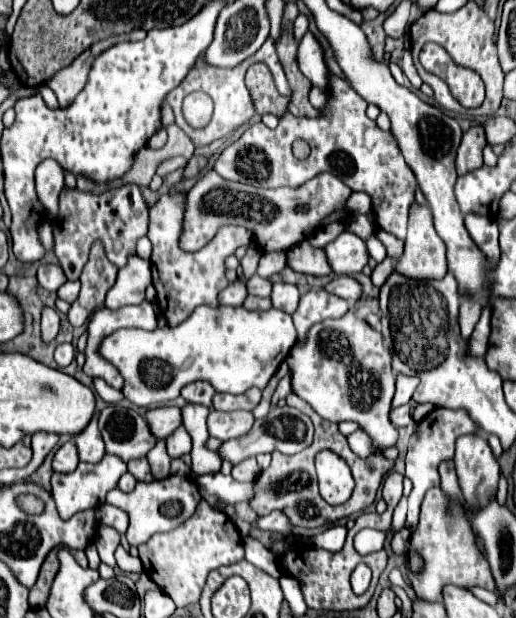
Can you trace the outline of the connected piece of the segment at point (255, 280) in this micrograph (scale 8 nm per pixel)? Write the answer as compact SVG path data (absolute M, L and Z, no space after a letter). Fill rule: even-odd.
M257 274L247 280L247 290L249 290L249 294L253 294L253 296L267 298L267 296L271 294L271 288L273 288L271 280L265 280L265 278L257 276Z

